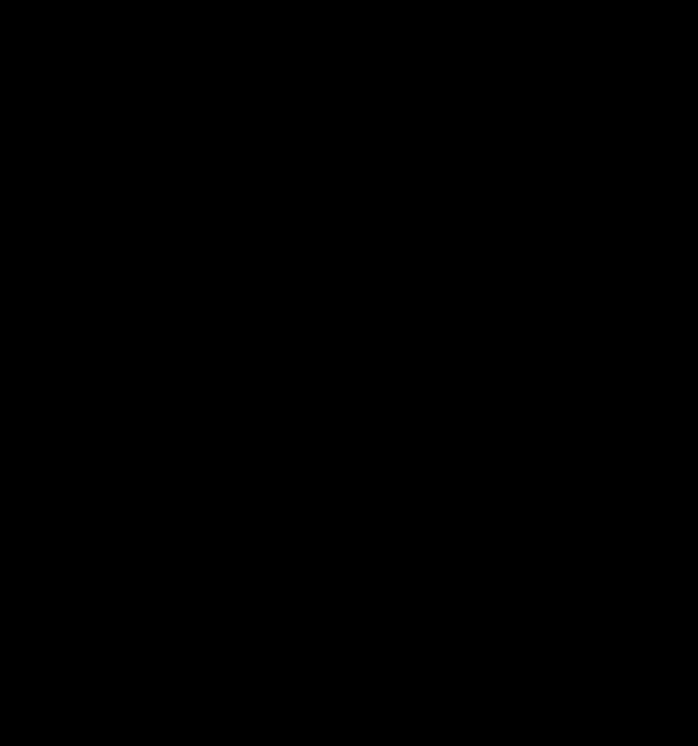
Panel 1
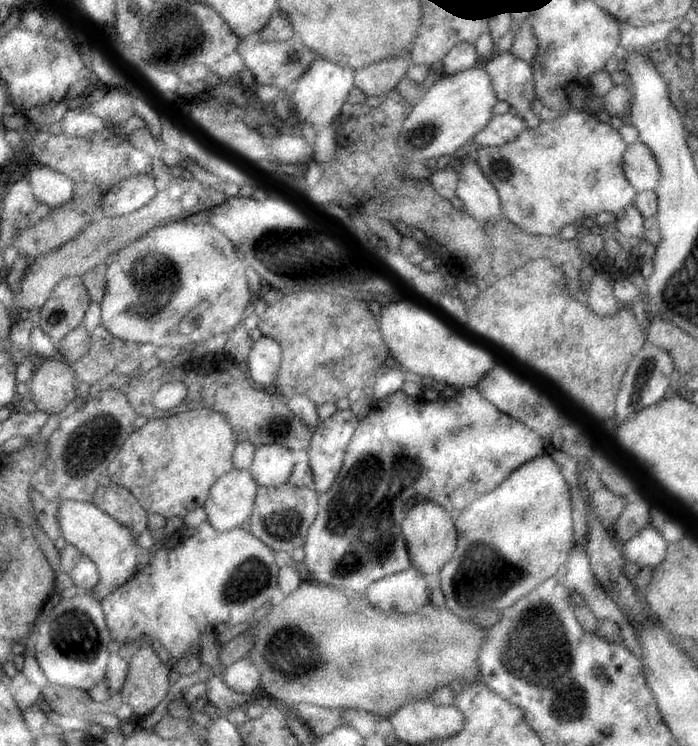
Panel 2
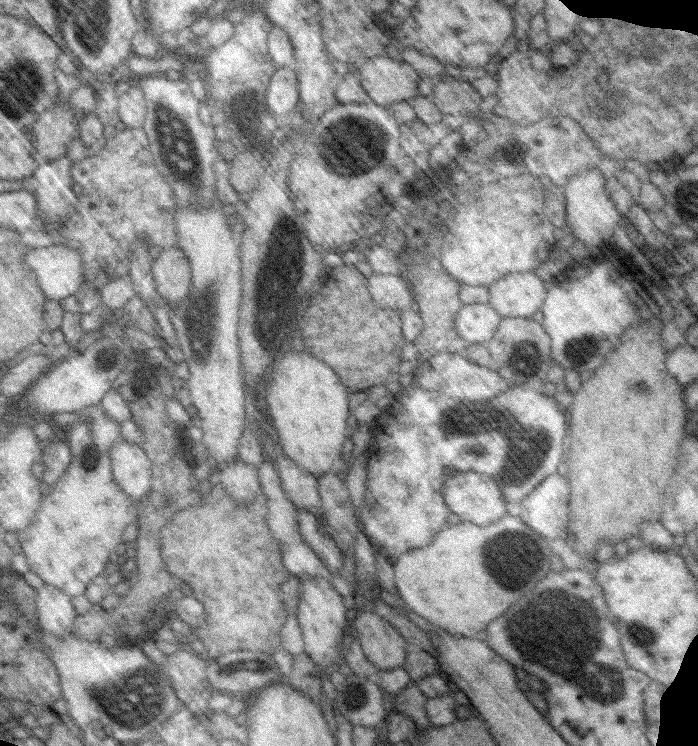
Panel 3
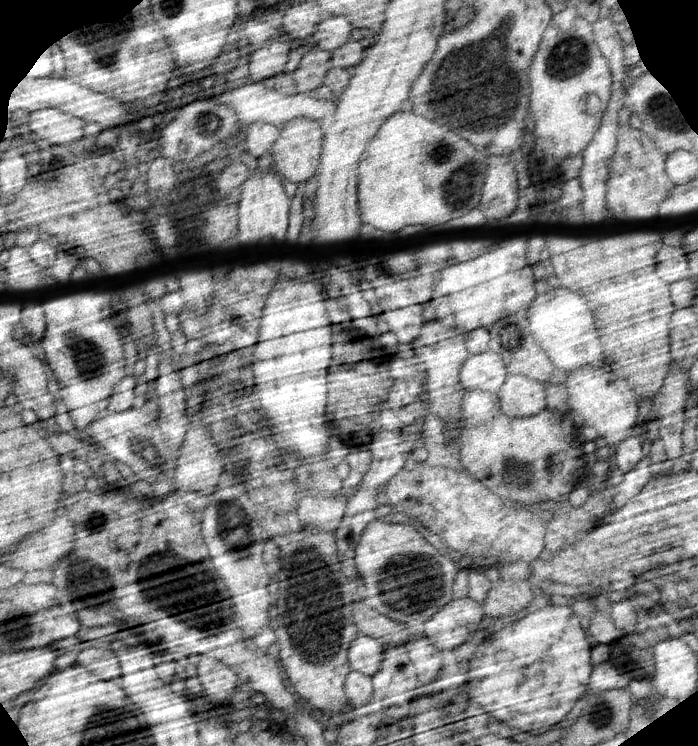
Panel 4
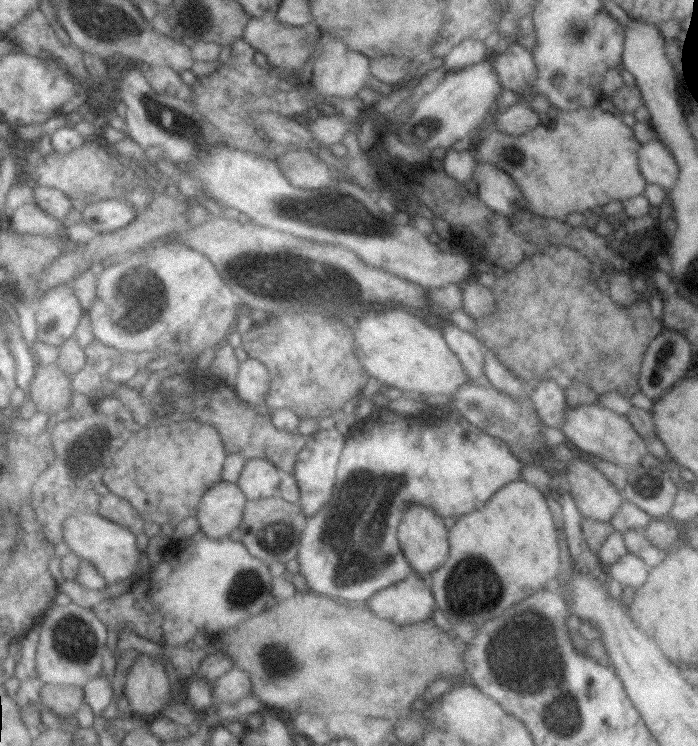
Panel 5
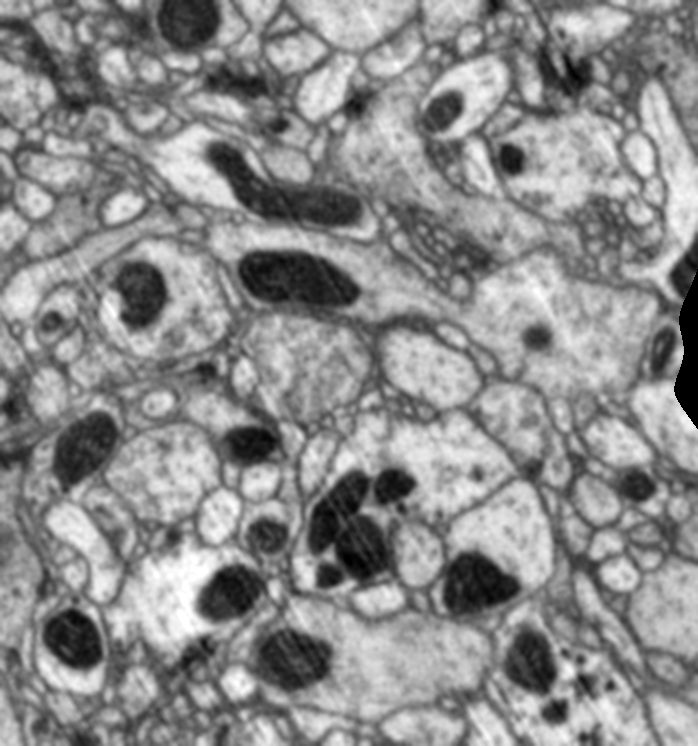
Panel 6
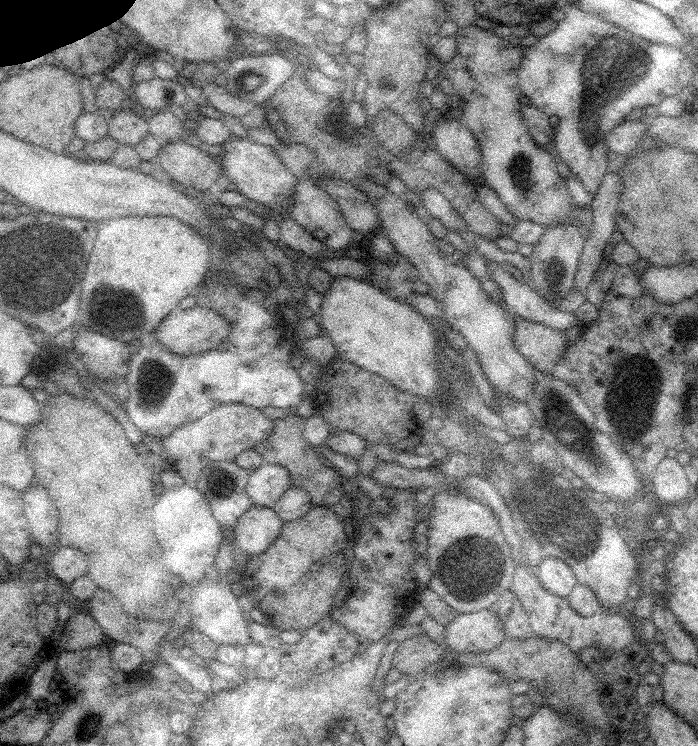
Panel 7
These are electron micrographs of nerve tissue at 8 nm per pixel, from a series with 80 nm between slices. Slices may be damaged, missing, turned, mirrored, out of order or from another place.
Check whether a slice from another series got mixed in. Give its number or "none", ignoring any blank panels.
none

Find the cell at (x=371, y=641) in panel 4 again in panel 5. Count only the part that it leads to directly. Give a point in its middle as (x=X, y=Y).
(x=107, y=216)

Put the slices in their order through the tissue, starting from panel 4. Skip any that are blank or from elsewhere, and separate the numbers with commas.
4, 7, 3, 5, 2, 6

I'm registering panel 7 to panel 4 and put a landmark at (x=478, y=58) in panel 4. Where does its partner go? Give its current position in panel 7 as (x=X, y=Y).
(x=15, y=248)

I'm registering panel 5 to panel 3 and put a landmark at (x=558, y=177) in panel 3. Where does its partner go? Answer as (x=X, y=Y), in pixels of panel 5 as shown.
(x=95, y=508)

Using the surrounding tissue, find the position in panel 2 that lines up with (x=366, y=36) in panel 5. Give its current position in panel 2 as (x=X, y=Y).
(x=355, y=49)

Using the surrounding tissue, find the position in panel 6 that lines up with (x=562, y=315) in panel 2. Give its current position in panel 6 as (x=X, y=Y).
(x=578, y=296)

